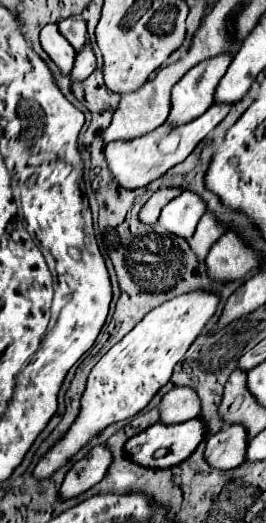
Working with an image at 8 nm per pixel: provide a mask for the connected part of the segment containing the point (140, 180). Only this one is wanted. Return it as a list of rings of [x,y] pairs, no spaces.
[[[212,105],[202,117],[198,117],[196,121],[190,121],[182,127],[170,129],[168,125],[160,125],[158,129],[154,129],[152,133],[148,133],[144,137],[138,137],[132,141],[108,143],[104,153],[106,153],[106,163],[108,163],[110,173],[116,177],[118,185],[124,189],[146,187],[154,179],[162,177],[168,169],[178,165],[180,161],[184,161],[192,153],[192,149],[226,117],[228,111],[230,111],[230,105]]]

